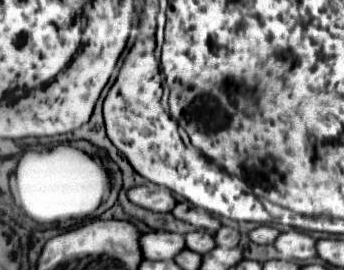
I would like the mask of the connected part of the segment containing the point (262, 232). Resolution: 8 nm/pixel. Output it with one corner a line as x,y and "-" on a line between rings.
259,226
249,234
249,238
255,244
273,244
277,240
277,234
281,234
281,232
277,228
273,228
273,226

